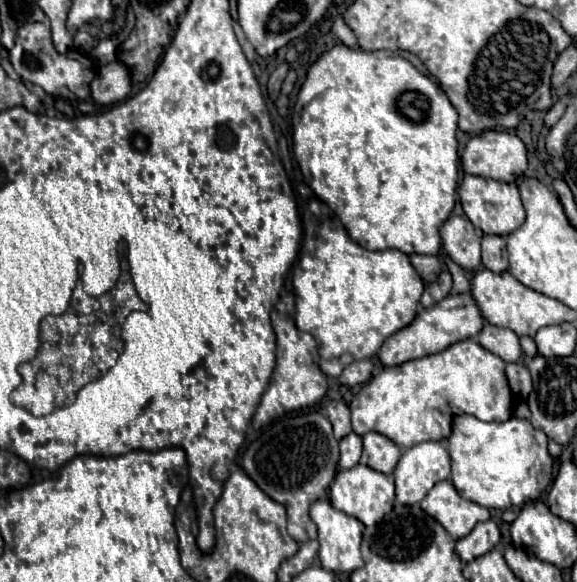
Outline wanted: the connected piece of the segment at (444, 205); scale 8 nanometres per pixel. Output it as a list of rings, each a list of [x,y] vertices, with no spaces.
[[[335,45],[333,49],[325,51],[307,71],[305,83],[301,85],[297,93],[297,101],[293,107],[293,153],[301,167],[305,183],[315,191],[315,195],[325,201],[343,221],[345,229],[349,231],[349,237],[359,243],[365,249],[381,251],[381,249],[399,249],[405,255],[411,253],[425,253],[425,255],[437,255],[441,247],[439,227],[449,217],[455,205],[455,189],[457,189],[457,177],[459,177],[459,155],[457,155],[457,111],[453,109],[449,97],[439,87],[439,83],[427,75],[423,69],[417,69],[411,61],[411,55],[407,51],[363,51],[359,47],[347,47],[347,45]]]

